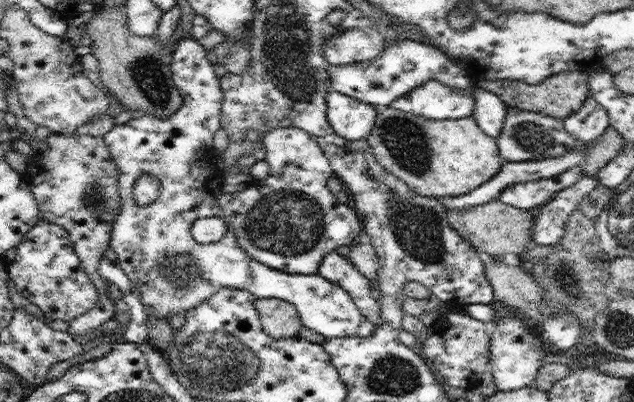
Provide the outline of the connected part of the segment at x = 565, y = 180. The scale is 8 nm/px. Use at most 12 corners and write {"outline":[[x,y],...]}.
{"outline":[[574,166],[543,180],[517,182],[498,199],[534,213],[583,174]]}

